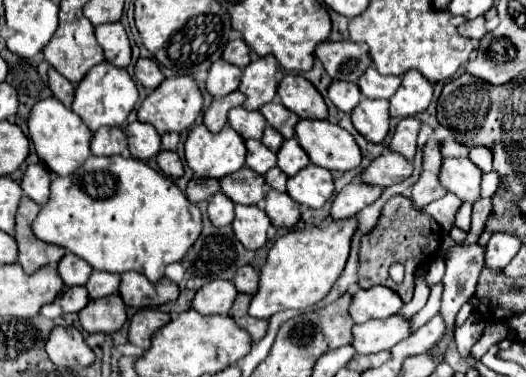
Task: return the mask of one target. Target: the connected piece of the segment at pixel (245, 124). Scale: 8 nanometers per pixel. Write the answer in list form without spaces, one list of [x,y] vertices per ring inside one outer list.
[[[238,106],[238,108],[232,108],[228,112],[228,122],[230,126],[240,132],[242,138],[256,138],[260,140],[262,134],[264,134],[264,128],[266,128],[266,120],[260,112],[248,112],[246,108]]]

